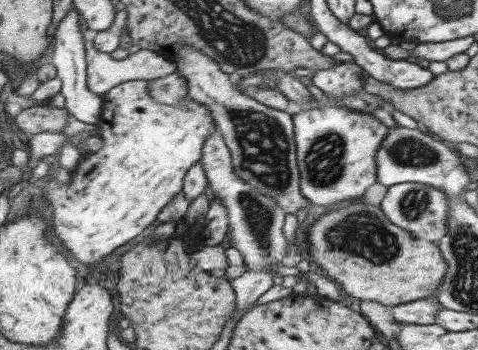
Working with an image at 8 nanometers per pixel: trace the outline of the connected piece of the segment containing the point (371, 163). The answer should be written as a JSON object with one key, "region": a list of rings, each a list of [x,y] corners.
{"region":[[[333,107],[296,109],[293,118],[304,197],[310,203],[325,207],[364,197],[367,189],[379,180],[377,154],[389,136],[389,126],[384,125],[376,113]]]}

